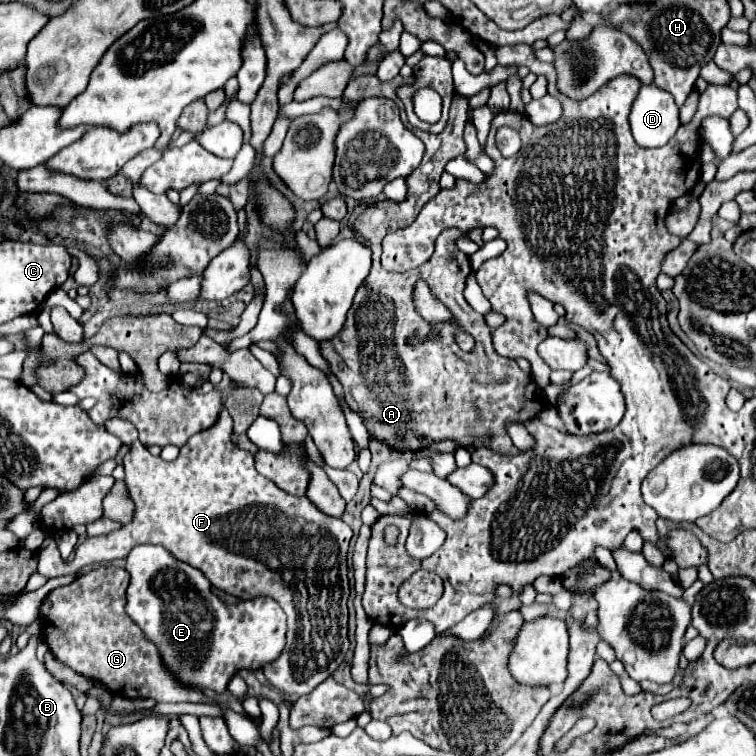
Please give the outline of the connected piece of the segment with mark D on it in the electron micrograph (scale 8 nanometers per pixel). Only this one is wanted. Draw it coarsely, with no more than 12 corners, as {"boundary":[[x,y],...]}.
{"boundary":[[641,85],[629,125],[641,147],[663,147],[679,129],[671,93]]}

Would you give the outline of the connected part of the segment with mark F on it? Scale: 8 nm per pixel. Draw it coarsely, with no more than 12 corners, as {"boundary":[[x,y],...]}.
{"boundary":[[233,419],[175,461],[123,459],[135,519],[48,579],[153,543],[241,601],[273,597],[307,695],[351,647],[353,531],[257,473]]}

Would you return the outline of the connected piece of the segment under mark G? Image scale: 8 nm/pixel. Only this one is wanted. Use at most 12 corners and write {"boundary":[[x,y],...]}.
{"boundary":[[101,565],[39,609],[53,655],[113,695],[207,703],[125,613]]}

